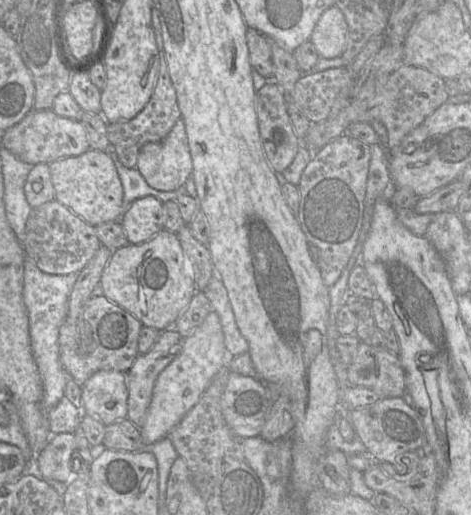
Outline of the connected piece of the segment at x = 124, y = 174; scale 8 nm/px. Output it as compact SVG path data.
M111 145L105 152L112 158L116 167L119 179L123 187L123 210L125 211L137 199L143 197L154 197L164 202L175 202L179 196L186 195L185 188L181 187L176 191L163 192L151 188L136 168L128 169L118 160L117 155Z

